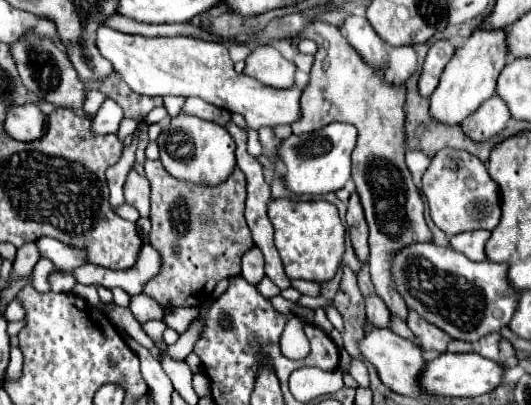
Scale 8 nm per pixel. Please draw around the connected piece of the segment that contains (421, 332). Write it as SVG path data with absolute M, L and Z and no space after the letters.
M412 309L408 311L406 323L410 327L410 331L420 339L420 347L424 351L432 351L432 353L444 353L446 345L450 343L452 337L448 337L442 329L436 329L436 325L428 325L428 321L424 321L422 317L418 317L416 313L412 313Z

